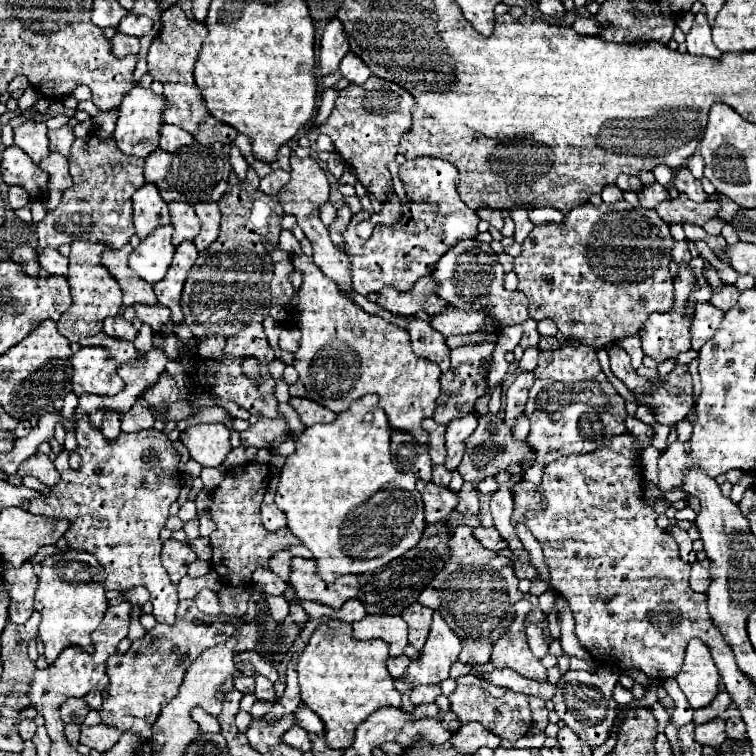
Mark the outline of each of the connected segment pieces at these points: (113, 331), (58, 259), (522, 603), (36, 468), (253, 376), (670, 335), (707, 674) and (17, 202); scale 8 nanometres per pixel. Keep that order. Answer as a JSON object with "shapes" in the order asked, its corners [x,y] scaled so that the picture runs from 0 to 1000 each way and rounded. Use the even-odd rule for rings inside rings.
{"shapes":[[[[143,421],[143,423],[138,423],[138,439],[143,444],[167,447],[167,450],[177,450],[177,444],[180,444],[180,434],[175,431],[175,426],[169,429],[164,421]]],[[[58,328],[50,339],[53,352],[63,360],[63,362],[77,362],[77,365],[87,365],[90,360],[90,341],[85,341],[77,331],[69,328]]],[[[697,792],[685,795],[681,802],[683,820],[675,825],[669,839],[653,852],[651,860],[651,878],[653,884],[677,884],[685,892],[704,897],[704,899],[722,899],[722,884],[717,873],[709,870],[698,854],[698,844],[693,836],[696,815],[704,810],[705,802]]],[[[48,601],[48,603],[40,603],[37,608],[32,608],[26,614],[24,630],[45,630],[56,640],[77,640],[79,638],[79,627],[74,624],[71,614],[66,611],[66,606],[61,601]]],[[[328,471],[328,474],[323,474],[320,479],[317,479],[317,487],[320,487],[320,492],[331,500],[331,503],[341,504],[344,489],[344,479],[336,474],[336,471]]],[[[899,349],[897,352],[897,365],[892,368],[892,381],[894,381],[894,397],[886,413],[881,415],[862,415],[852,434],[847,437],[847,450],[849,450],[849,463],[860,474],[868,476],[868,481],[876,481],[886,474],[894,474],[899,466],[913,463],[913,429],[915,429],[915,413],[921,410],[918,402],[913,402],[913,389],[926,381],[923,370],[913,354],[913,349]]],[[[915,847],[910,852],[905,878],[894,899],[915,937],[934,934],[947,923],[952,892],[929,847]]],[[[13,246],[13,251],[11,251],[11,267],[13,267],[13,272],[19,278],[24,278],[24,275],[29,275],[29,272],[34,272],[40,267],[40,259],[37,259],[37,254],[32,249]]]]}

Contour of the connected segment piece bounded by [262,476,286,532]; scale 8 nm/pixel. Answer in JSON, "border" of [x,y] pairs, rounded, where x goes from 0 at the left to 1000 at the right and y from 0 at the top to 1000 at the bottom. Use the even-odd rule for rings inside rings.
{"border":[[[368,630],[360,632],[357,643],[354,643],[354,651],[349,656],[349,664],[347,664],[347,693],[354,704],[365,704],[370,698],[378,698],[378,688],[376,688],[376,677],[370,677],[370,672],[365,672],[362,667],[362,651],[365,651],[365,638],[368,638]]]}

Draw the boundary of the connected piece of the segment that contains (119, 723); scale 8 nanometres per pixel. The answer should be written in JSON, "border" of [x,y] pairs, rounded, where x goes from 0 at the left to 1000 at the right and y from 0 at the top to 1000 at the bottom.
{"border":[[[257,794],[235,796],[235,810],[230,825],[206,825],[185,847],[177,847],[172,860],[148,865],[140,876],[140,889],[146,897],[143,921],[132,937],[135,955],[153,960],[159,966],[175,966],[188,976],[198,976],[204,952],[212,944],[212,931],[228,926],[235,918],[246,884],[275,857],[291,852],[296,844],[310,839],[310,828],[294,825],[288,815],[283,823],[267,812]]]}

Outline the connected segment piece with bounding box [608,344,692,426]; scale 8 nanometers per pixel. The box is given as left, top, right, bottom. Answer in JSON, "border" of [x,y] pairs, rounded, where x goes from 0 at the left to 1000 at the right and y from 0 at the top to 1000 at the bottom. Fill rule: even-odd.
{"border":[[[812,455],[807,463],[807,487],[810,492],[833,513],[839,516],[839,521],[844,524],[844,532],[847,534],[862,534],[865,537],[865,545],[868,545],[868,556],[876,558],[876,561],[894,561],[899,556],[907,553],[913,537],[915,537],[915,500],[910,495],[910,484],[892,484],[892,489],[886,492],[886,497],[881,500],[881,508],[873,511],[873,500],[868,500],[865,505],[854,503],[854,500],[847,500],[841,495],[841,489],[833,484],[833,476],[831,476],[831,466],[825,466],[825,460],[820,460],[817,455]]]}

